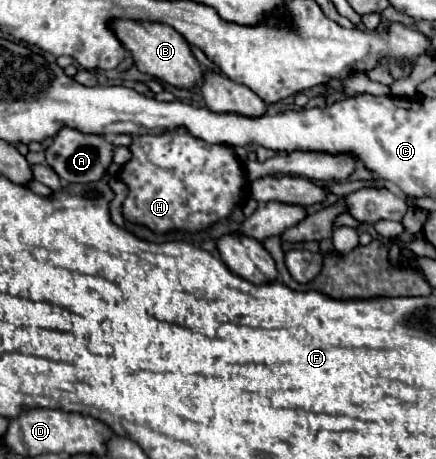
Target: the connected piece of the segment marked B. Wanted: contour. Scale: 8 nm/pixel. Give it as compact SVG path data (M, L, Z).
M118 20L112 24L112 30L120 38L120 42L126 46L126 50L134 56L134 62L140 72L160 78L162 82L176 88L194 88L198 86L200 76L204 76L204 68L192 54L190 44L174 28L166 24L158 24L158 22Z

